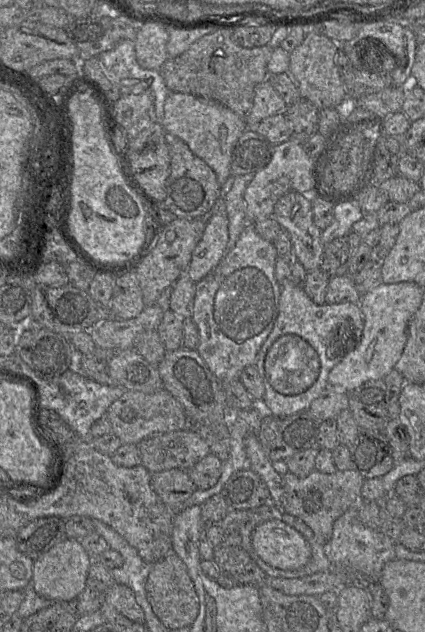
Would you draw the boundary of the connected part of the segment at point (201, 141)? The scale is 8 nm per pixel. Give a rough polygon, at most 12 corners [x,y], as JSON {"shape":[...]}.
{"shape":[[171,92],[161,125],[232,178],[233,148],[248,129],[216,101]]}

